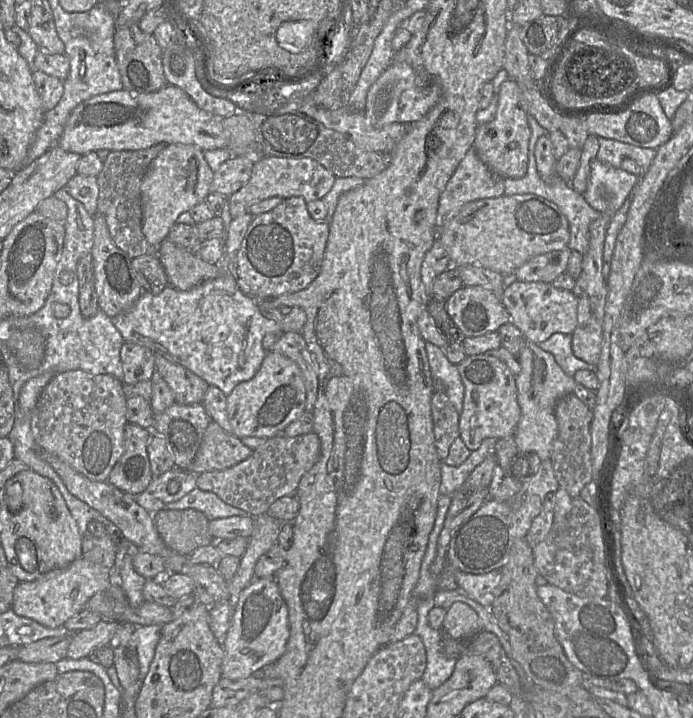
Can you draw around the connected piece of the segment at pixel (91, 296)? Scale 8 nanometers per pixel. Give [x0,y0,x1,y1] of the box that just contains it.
[77,254,99,318]

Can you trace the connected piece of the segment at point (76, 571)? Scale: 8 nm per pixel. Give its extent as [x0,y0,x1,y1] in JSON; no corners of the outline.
[12,557,112,627]

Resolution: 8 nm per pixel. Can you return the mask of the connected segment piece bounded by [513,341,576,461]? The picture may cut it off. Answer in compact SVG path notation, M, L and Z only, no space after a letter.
M527 341L518 359L521 372L516 376L516 387L521 417L513 436L520 451L536 453L545 461L551 457L552 444L558 432L555 405L562 397L574 392L576 381L565 374L551 353L531 341Z

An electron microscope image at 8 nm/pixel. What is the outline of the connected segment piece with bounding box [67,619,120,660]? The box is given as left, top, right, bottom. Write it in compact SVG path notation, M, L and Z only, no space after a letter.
M102 619L93 628L72 634L67 658L77 660L87 658L94 651L109 646L111 639L118 631L120 622Z

